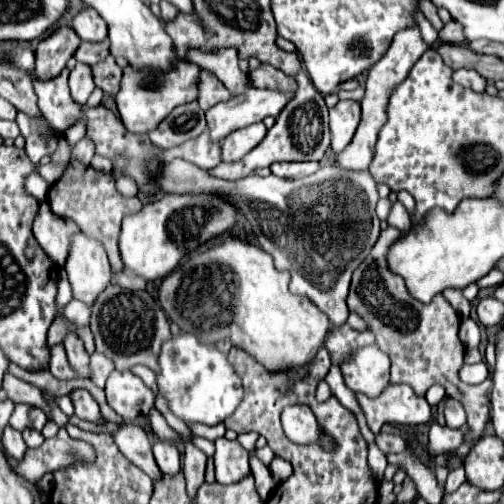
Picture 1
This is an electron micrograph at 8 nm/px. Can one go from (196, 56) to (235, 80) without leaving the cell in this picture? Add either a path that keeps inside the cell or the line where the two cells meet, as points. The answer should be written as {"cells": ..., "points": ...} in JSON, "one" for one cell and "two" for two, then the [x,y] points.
{"cells":"one","points":[[217,66]]}

